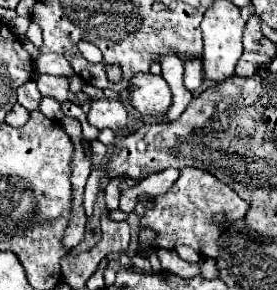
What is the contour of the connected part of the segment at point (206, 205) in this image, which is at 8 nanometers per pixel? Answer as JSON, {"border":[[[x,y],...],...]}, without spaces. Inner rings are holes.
{"border":[[[185,167],[181,169],[181,177],[175,181],[173,189],[161,197],[155,197],[155,205],[147,209],[141,219],[139,229],[153,229],[157,233],[157,245],[161,249],[173,249],[177,245],[189,245],[203,257],[219,255],[219,237],[223,227],[213,223],[215,213],[225,213],[227,223],[235,223],[249,211],[249,205],[223,181],[215,179],[207,171]]]}

